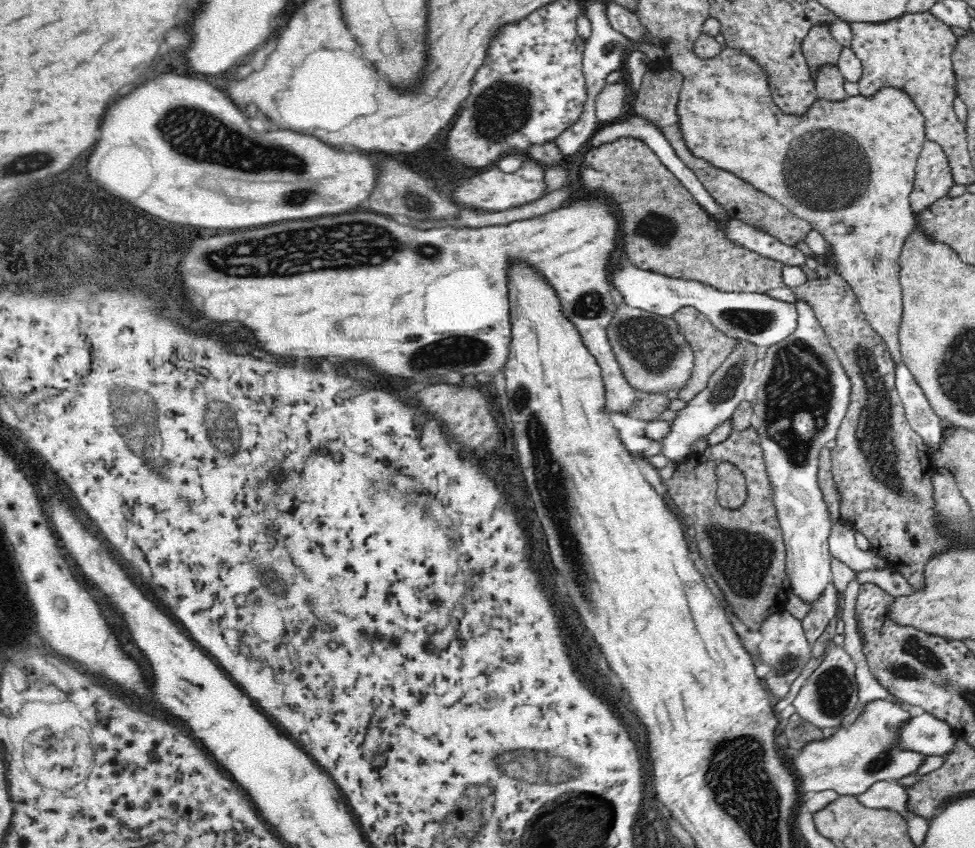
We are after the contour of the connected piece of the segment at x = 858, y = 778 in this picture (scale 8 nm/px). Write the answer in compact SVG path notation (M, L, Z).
M876 699L867 702L863 712L852 724L838 728L836 734L830 736L828 740L812 742L800 754L792 754L798 779L802 783L802 794L832 791L838 797L852 796L852 799L856 800L856 796L866 794L872 789L872 786L880 782L898 783L912 778L928 764L926 753L906 748L906 745L902 743L904 728L907 728L912 720L912 714L898 702L892 702L888 699Z

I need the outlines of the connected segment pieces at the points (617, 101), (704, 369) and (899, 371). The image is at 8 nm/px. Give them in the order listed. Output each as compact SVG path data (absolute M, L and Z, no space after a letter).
M623 82L620 84L608 84L607 88L596 97L594 104L594 113L596 122L599 126L605 124L611 124L616 119L622 116L622 112L626 110L624 108L624 97L627 96L626 86Z
M686 306L681 310L678 310L672 316L683 329L688 341L692 343L692 349L694 349L696 356L696 367L692 380L688 382L688 388L679 395L679 398L683 401L694 400L698 394L708 388L708 384L711 382L712 376L715 375L717 369L723 364L724 360L730 355L732 347L736 344L736 339L719 332L706 315L702 314L700 310L697 310L694 306Z
M901 361L894 362L894 386L910 429L929 447L940 449L944 444L939 426L940 418L930 410L906 366Z

